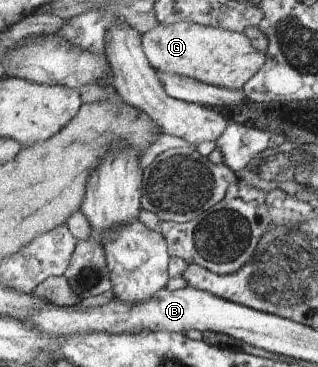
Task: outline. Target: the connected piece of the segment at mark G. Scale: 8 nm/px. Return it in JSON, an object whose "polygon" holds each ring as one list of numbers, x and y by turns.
{"polygon":[[159,23,152,31,145,33,143,47,157,71,188,75,215,86,235,90,243,90,246,83,260,73,267,60,267,53,256,49,245,32,197,23]]}

